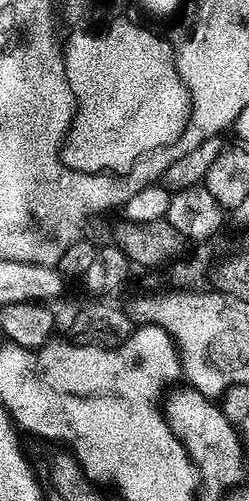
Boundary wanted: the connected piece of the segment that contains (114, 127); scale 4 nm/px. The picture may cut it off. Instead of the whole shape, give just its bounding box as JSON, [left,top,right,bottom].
[59,19,194,175]

